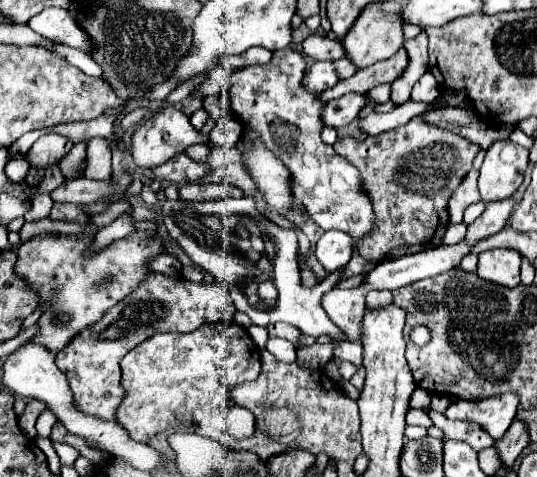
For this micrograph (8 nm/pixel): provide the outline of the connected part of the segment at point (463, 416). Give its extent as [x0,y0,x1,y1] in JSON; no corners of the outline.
[445,394,519,440]

